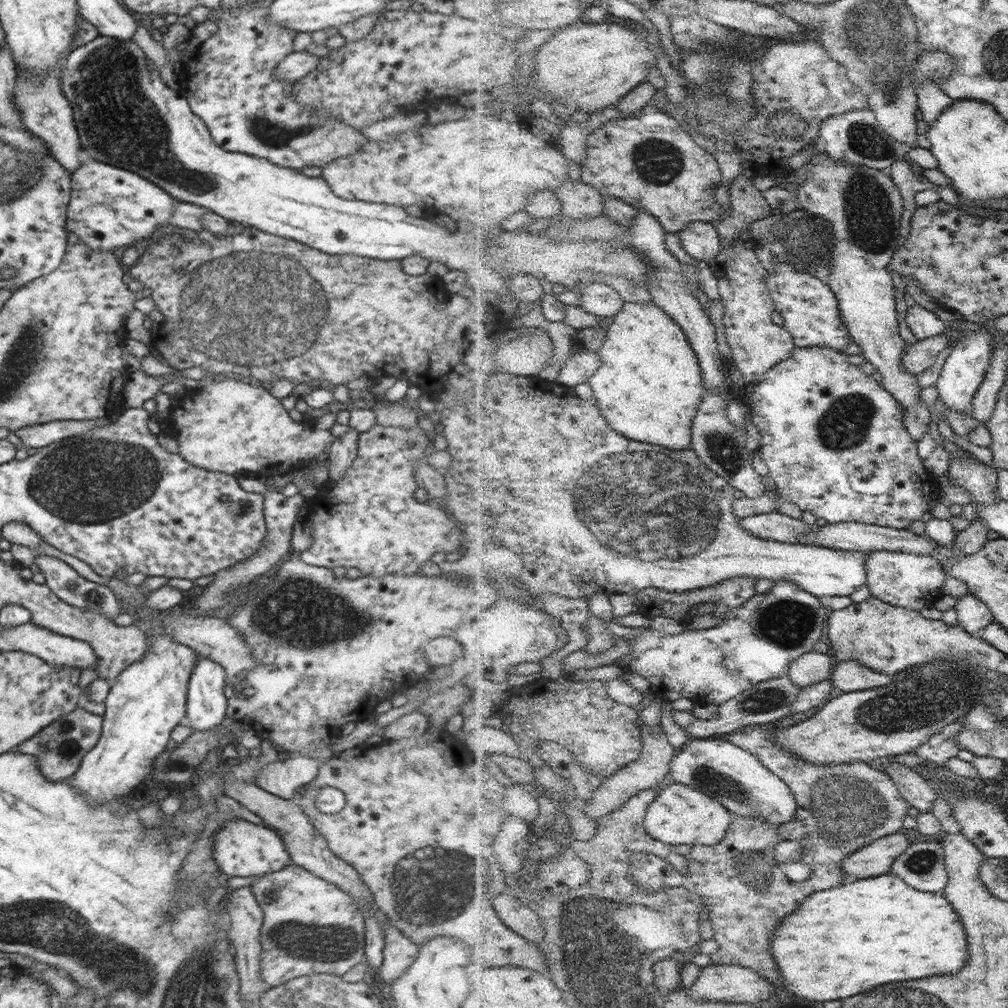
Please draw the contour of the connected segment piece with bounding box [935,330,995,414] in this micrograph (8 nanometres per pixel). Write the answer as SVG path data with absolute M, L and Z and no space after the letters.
M985 330L972 334L964 340L955 340L952 352L942 369L939 379L935 386L938 390L939 397L950 410L962 411L965 413L972 412L972 402L984 380L986 370L990 367L990 359L994 353L992 336Z

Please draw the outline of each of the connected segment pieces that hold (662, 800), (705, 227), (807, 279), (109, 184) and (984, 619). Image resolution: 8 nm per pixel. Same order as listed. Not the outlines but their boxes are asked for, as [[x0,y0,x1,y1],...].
[[647,780,735,846],[681,221,724,262],[769,256,855,350],[65,162,176,252],[955,593,993,634]]

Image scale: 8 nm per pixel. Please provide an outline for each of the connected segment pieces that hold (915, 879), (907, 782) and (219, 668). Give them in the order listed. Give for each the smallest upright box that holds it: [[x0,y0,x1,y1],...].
[[893,840,949,892],[890,761,939,813],[184,655,228,731]]

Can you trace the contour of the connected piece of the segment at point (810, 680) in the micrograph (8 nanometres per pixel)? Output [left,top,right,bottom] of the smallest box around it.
[789,649,836,688]

